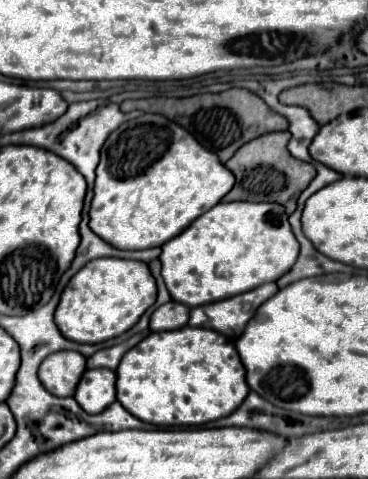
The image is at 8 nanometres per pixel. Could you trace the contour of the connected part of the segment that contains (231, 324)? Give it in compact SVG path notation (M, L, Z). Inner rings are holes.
M274 282L262 284L254 290L248 290L244 294L218 300L212 304L196 306L190 310L190 326L198 328L212 328L230 340L238 340L244 332L246 322L256 314L258 306L264 304L268 298L272 298L278 292L278 286Z

